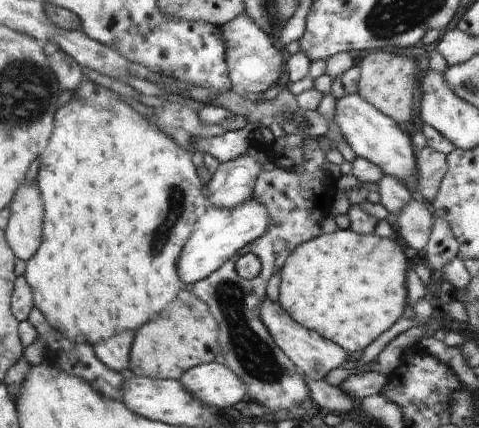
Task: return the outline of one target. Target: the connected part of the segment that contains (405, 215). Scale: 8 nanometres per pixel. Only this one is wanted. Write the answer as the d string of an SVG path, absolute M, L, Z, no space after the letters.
M411 199L398 215L400 229L397 236L401 237L413 252L423 250L432 232L433 218L433 211L428 203Z

